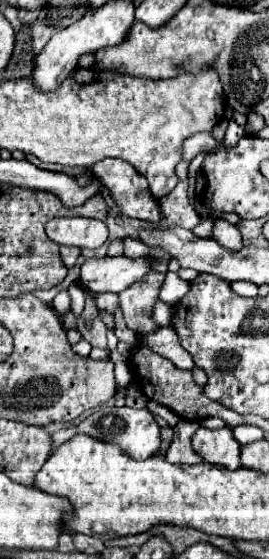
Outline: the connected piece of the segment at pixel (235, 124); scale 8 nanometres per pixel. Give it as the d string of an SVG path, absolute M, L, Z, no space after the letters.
M233 114L233 118L229 120L229 128L227 128L225 140L223 140L225 146L235 146L237 144L237 140L245 134L245 122L247 122L247 116Z

